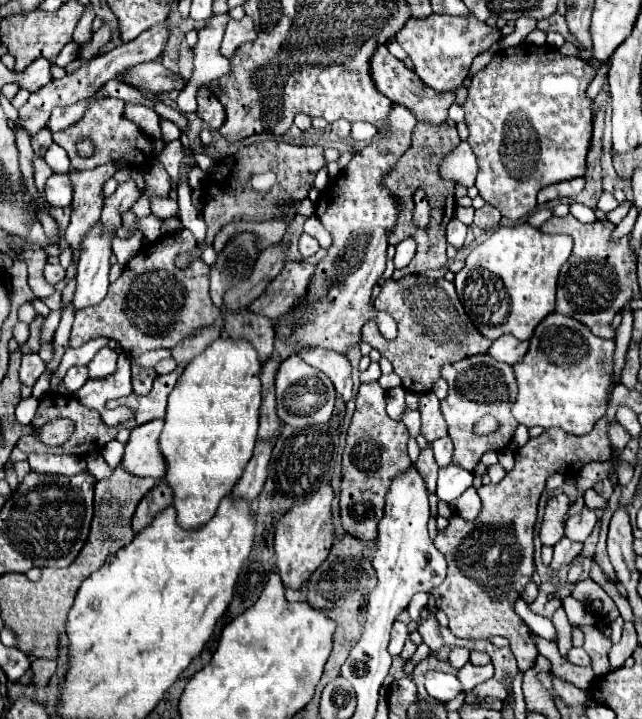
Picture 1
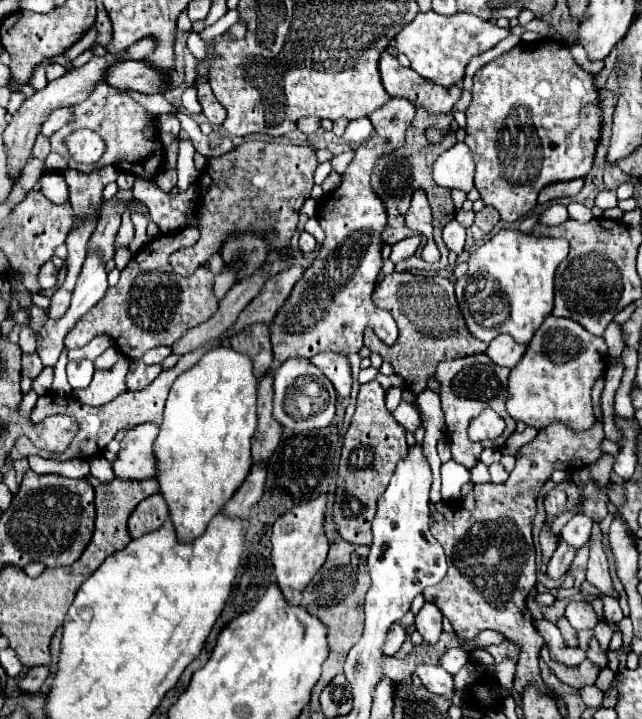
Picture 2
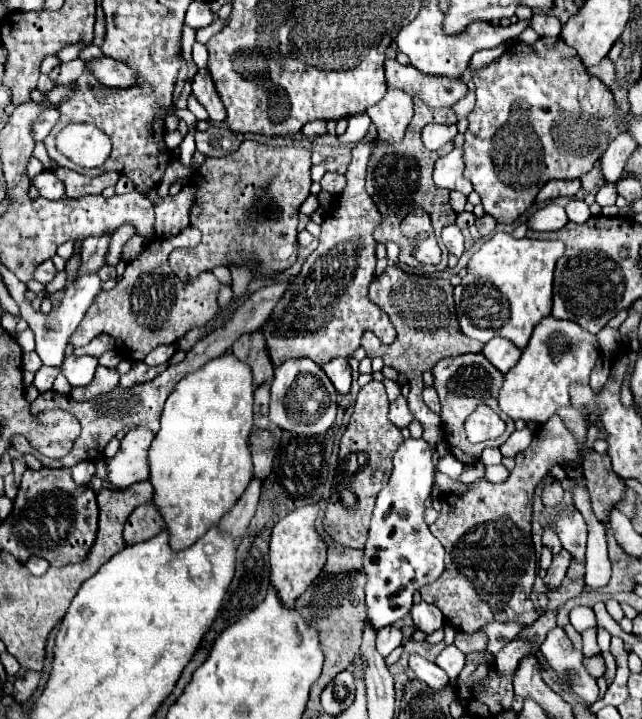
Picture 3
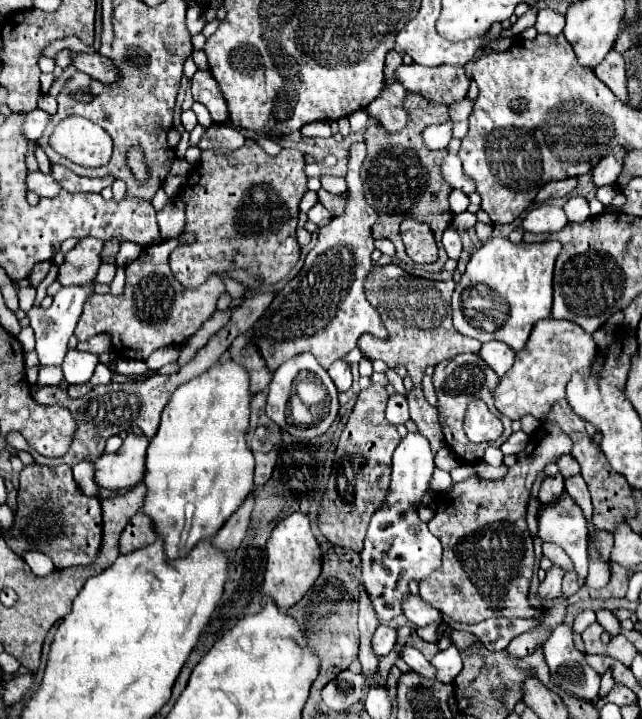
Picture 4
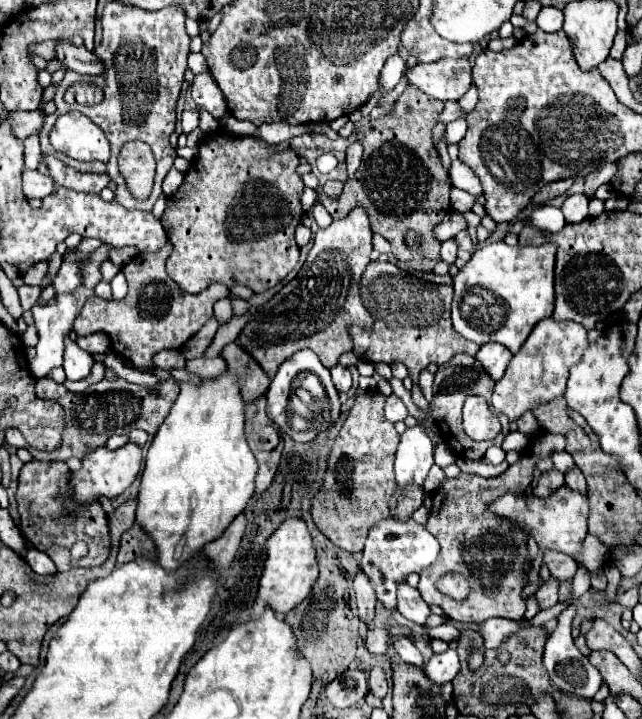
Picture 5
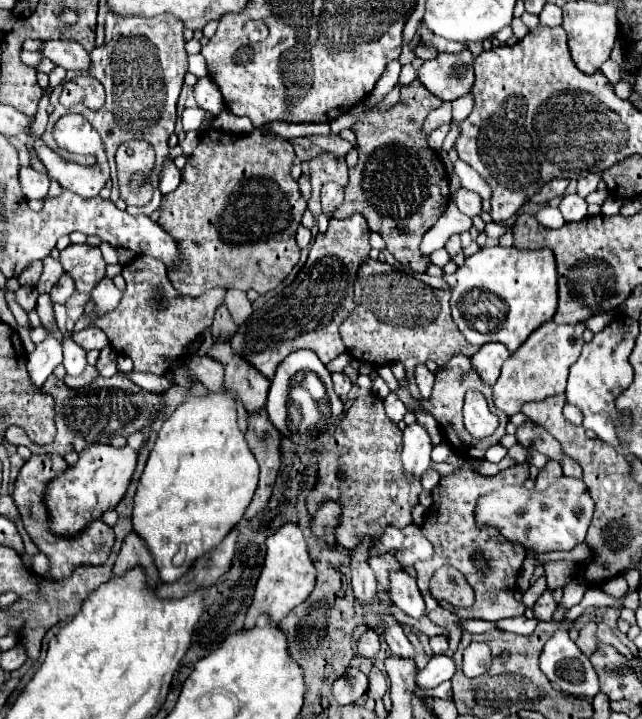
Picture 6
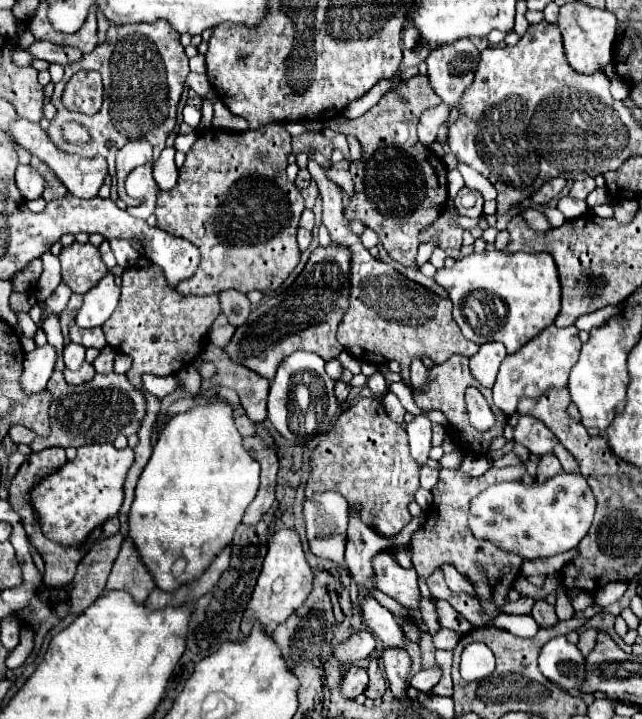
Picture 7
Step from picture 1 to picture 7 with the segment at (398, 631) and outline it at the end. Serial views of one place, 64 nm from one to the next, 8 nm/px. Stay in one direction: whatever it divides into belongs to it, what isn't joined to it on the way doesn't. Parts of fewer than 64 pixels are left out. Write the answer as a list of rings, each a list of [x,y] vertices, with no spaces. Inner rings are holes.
[[[362,630],[358,634],[350,634],[348,640],[336,644],[332,650],[332,656],[342,664],[352,664],[356,660],[368,658],[374,646],[376,646],[376,638],[368,630]]]

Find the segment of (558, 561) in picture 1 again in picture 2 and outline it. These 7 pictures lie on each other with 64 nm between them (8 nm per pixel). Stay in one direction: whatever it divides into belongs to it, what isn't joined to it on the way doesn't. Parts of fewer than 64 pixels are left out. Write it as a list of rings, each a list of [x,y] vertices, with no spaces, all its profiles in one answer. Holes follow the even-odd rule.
[[[560,542],[560,546],[556,548],[556,552],[548,564],[548,572],[546,572],[548,578],[562,578],[568,572],[574,556],[576,556],[576,550],[572,550],[572,546]]]

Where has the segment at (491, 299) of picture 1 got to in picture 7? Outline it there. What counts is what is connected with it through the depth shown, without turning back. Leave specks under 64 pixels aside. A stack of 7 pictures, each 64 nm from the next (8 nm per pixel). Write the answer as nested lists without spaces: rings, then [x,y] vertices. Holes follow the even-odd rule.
[[[486,250],[482,254],[470,254],[470,256],[464,256],[460,260],[456,260],[456,264],[452,268],[438,268],[436,274],[434,274],[434,282],[440,284],[446,292],[448,292],[448,298],[452,300],[454,304],[454,320],[456,324],[460,326],[462,334],[468,338],[468,340],[476,340],[476,344],[484,344],[484,342],[490,342],[490,340],[496,340],[496,342],[502,342],[508,350],[508,354],[512,352],[518,352],[520,346],[524,346],[528,340],[532,340],[534,336],[538,336],[544,328],[548,328],[550,324],[554,324],[558,312],[560,312],[560,282],[558,282],[558,270],[556,270],[556,264],[552,260],[550,254],[526,254],[526,252],[518,252],[518,254],[504,254],[504,252],[498,252],[498,250]]]

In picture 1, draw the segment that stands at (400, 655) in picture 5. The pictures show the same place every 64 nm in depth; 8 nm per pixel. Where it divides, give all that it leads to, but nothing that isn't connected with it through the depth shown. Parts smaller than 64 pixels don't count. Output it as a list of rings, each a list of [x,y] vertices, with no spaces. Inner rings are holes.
[[[426,672],[424,674],[424,686],[426,692],[442,702],[450,702],[460,694],[460,682],[454,674],[444,674],[444,672]]]

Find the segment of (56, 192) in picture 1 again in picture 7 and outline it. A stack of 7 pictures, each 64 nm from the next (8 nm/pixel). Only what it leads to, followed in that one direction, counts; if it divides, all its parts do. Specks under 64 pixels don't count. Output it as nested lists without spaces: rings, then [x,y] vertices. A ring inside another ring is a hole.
[[[18,164],[16,168],[16,186],[20,188],[20,194],[26,198],[26,200],[34,200],[34,198],[40,198],[42,196],[42,190],[44,190],[44,178],[28,164]]]

